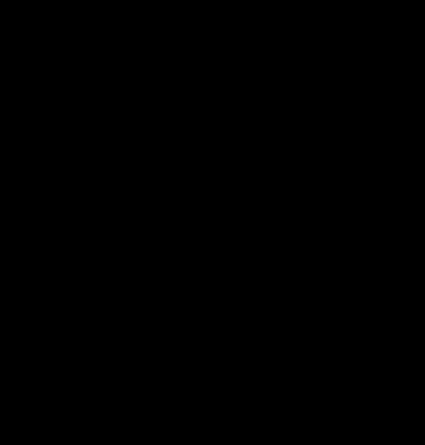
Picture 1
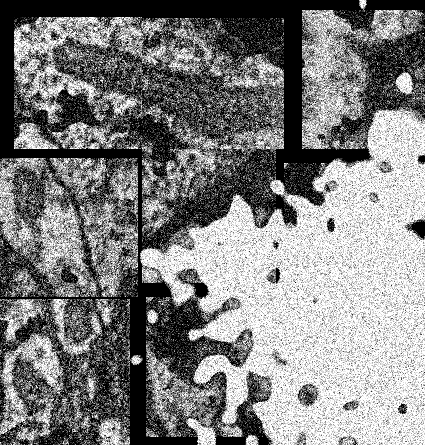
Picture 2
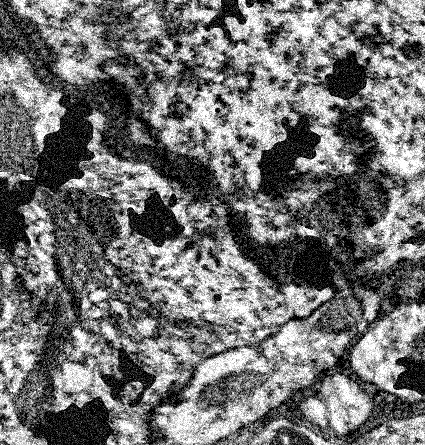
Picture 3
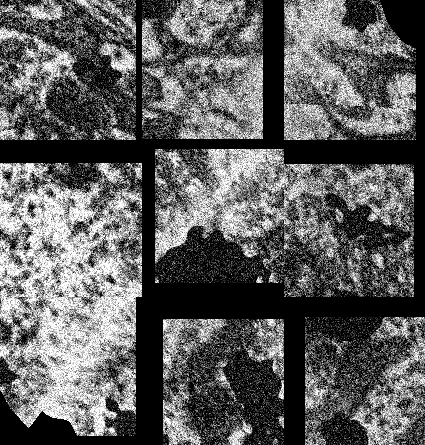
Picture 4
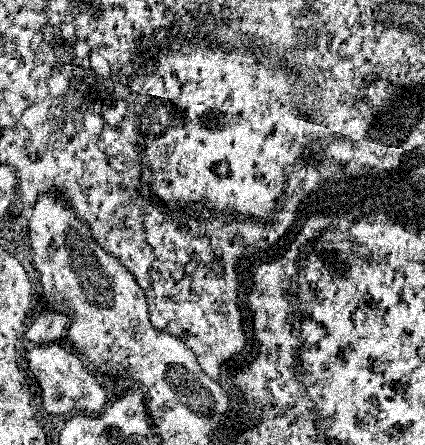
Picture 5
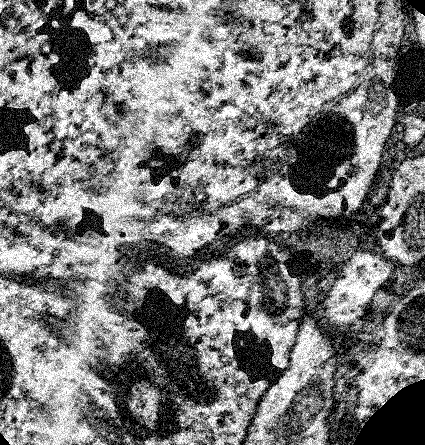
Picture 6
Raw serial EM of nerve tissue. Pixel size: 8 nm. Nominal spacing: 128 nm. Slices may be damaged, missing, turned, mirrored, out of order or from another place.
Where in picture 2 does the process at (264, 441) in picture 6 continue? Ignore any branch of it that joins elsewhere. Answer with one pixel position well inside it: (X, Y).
(38, 219)

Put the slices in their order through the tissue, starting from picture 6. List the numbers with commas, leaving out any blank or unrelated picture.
6, 2, 3, 4, 5

